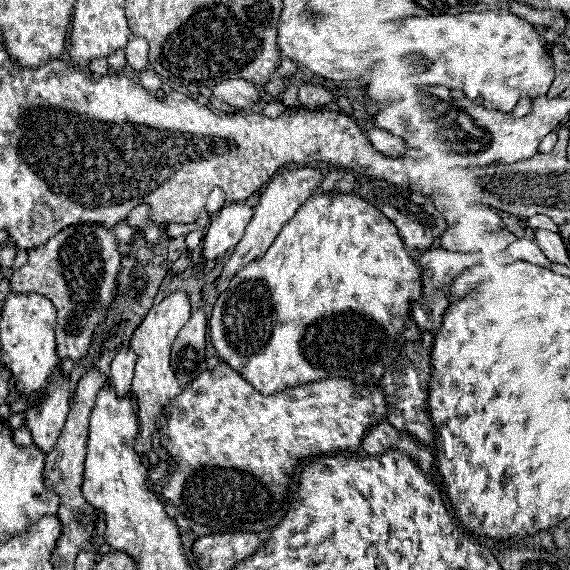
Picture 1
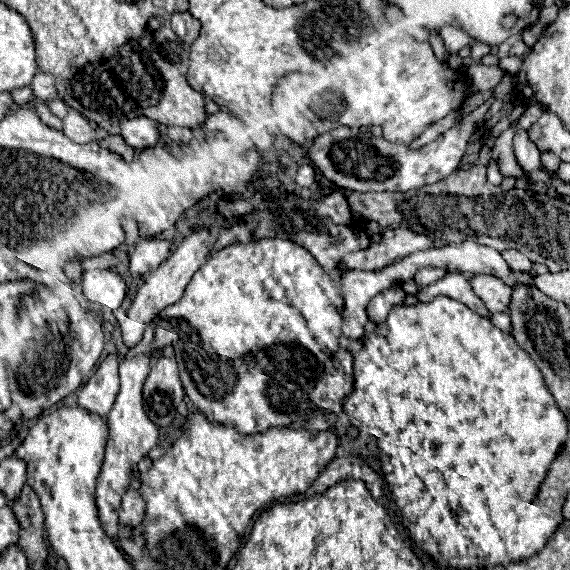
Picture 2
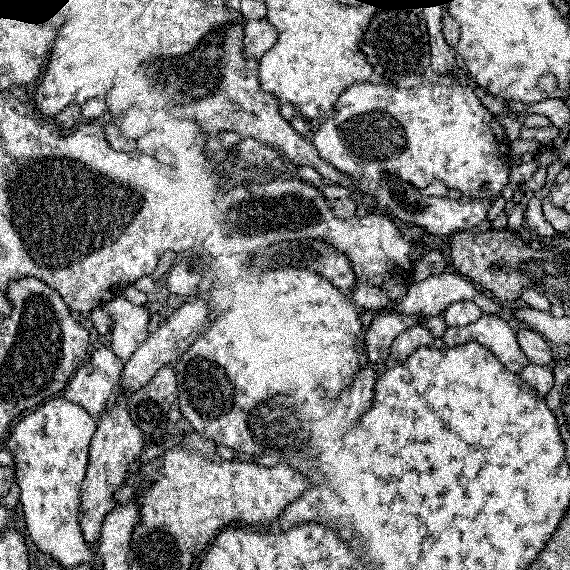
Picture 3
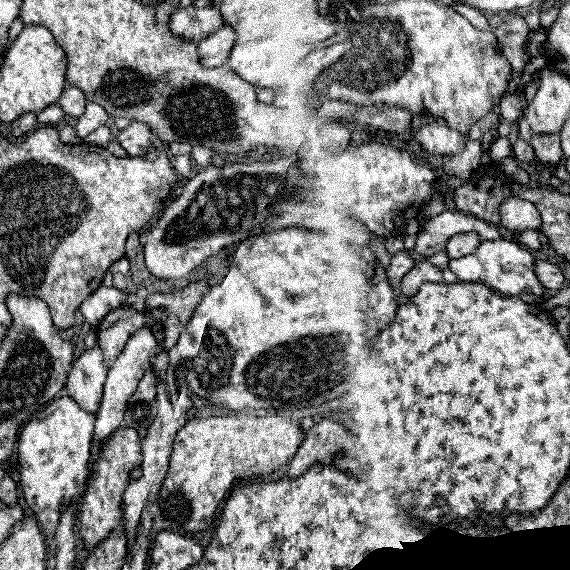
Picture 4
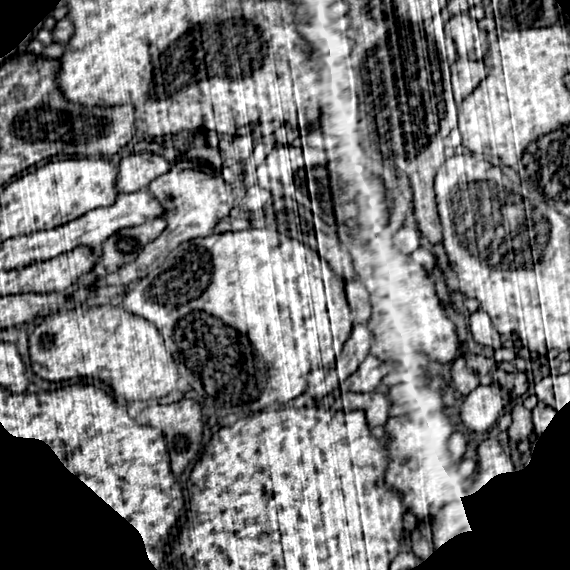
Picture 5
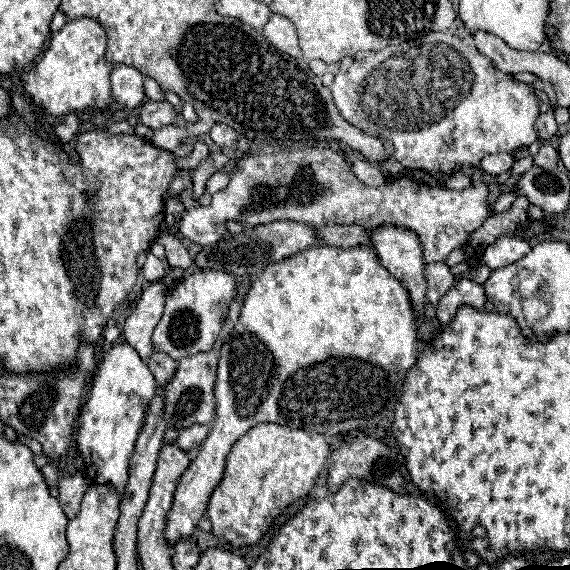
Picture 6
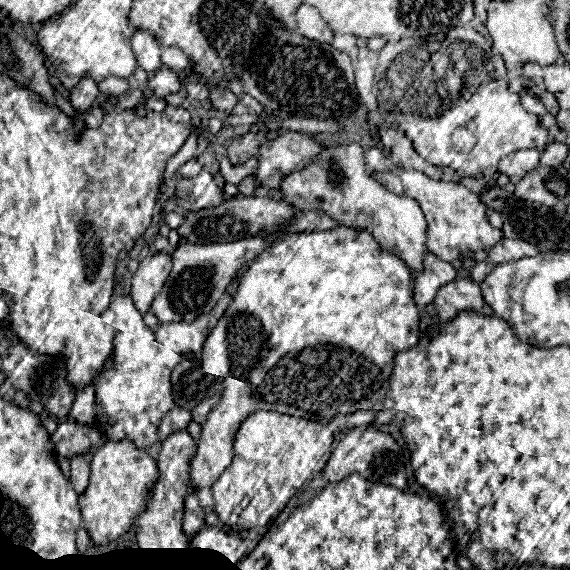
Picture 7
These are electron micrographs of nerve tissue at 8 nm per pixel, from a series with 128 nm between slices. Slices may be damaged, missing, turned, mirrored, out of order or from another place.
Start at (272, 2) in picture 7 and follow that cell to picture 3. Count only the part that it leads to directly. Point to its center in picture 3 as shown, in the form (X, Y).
(254, 10)

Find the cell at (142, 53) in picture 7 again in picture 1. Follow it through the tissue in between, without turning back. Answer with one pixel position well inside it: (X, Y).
(136, 53)

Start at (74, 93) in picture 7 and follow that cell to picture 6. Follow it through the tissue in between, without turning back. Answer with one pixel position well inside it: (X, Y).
(67, 130)

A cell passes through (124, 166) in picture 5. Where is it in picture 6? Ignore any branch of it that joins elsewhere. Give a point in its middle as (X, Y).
(138, 333)

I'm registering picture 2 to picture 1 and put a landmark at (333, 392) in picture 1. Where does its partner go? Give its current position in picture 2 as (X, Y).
(295, 429)

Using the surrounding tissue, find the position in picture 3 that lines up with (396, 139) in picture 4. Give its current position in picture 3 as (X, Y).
(404, 215)

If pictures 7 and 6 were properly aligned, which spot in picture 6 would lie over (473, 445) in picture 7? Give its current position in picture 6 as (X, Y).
(465, 444)

